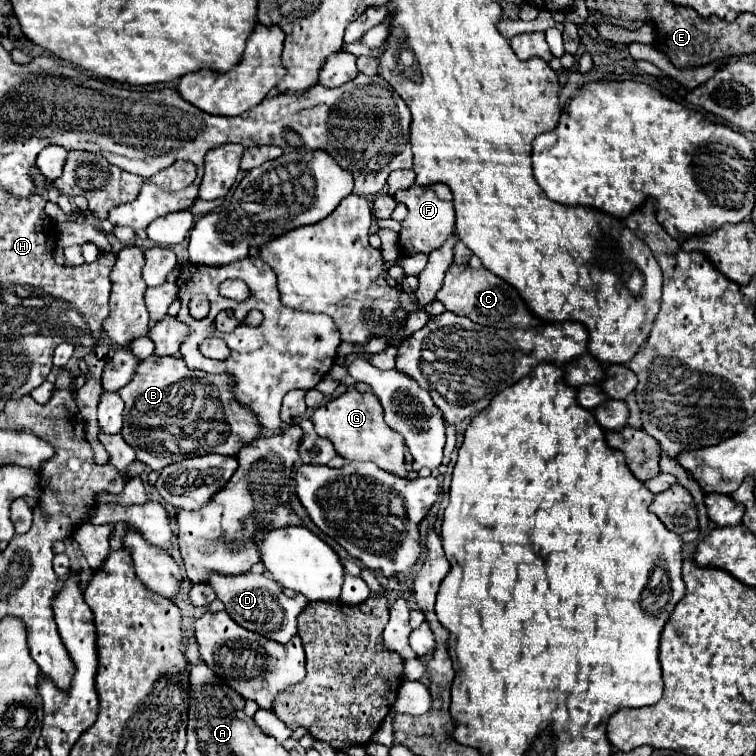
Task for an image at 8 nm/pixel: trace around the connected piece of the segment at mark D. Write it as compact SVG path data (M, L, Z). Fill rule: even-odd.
M244 573L244 575L210 575L208 581L218 599L226 605L228 615L242 627L246 627L248 631L260 633L262 637L268 637L276 643L288 643L296 633L298 633L298 625L296 625L296 617L298 613L308 605L308 601L302 595L294 595L294 597L286 597L282 593L282 587L268 579L266 575L256 575L256 573Z

